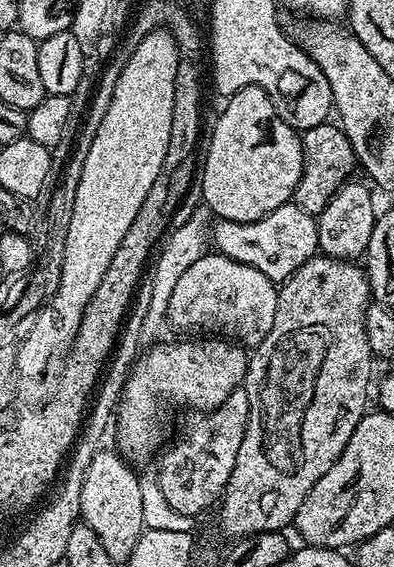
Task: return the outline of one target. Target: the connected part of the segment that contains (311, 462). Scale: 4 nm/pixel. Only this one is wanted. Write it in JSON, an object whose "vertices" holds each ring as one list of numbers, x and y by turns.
{"vertices":[[315,256,309,258,300,268,296,268,296,272,292,272,292,276,287,278,285,282,281,283,278,291,278,299,276,300,276,320,272,320,272,328,262,337,261,342,253,347,252,353,248,358,248,365,246,368,246,381,244,388,248,392,248,404,250,405,250,415,248,416,248,428,244,432,244,441,240,443,240,453,236,456,236,468,232,468,232,476,228,476,228,484,226,491,222,493,220,499,220,507,222,511,218,514,218,522,222,525,222,530,227,534,227,539,233,540,236,538,243,538,249,534,256,532,272,532,273,530,285,531,287,527,293,523,296,512,300,512,300,504,304,504,304,496,308,496,308,492,312,492,312,488,316,484,316,480,320,480,320,476,324,476,324,472,328,472,328,468,332,468,332,464,336,464,338,457,344,452,344,448,348,444,348,440,352,440,352,432,356,432,356,424,360,424,360,420,368,413,368,406,366,406,366,389,370,386,370,365,376,362,376,357,373,351,370,350,368,336,366,335,366,310,371,305,372,295,370,292,370,280,366,277,365,269,361,265,355,264,353,261,344,258,328,258,325,256]]}

